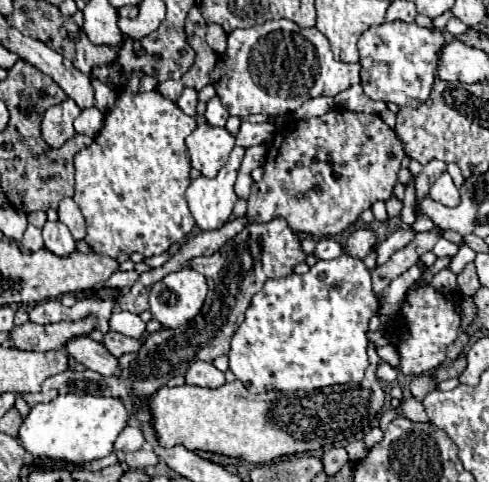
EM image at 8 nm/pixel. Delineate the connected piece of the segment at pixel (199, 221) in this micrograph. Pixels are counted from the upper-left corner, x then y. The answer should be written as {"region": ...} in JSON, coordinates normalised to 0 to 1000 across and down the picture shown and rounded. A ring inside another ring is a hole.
{"region":[[[481,301],[464,342],[444,359],[444,367],[423,371],[411,363],[399,376],[391,376],[391,384],[382,388],[378,409],[387,421],[387,438],[395,442],[399,467],[411,479],[448,475],[448,467],[464,463],[485,421],[476,384],[481,384],[497,322],[501,322],[501,309]]]}

